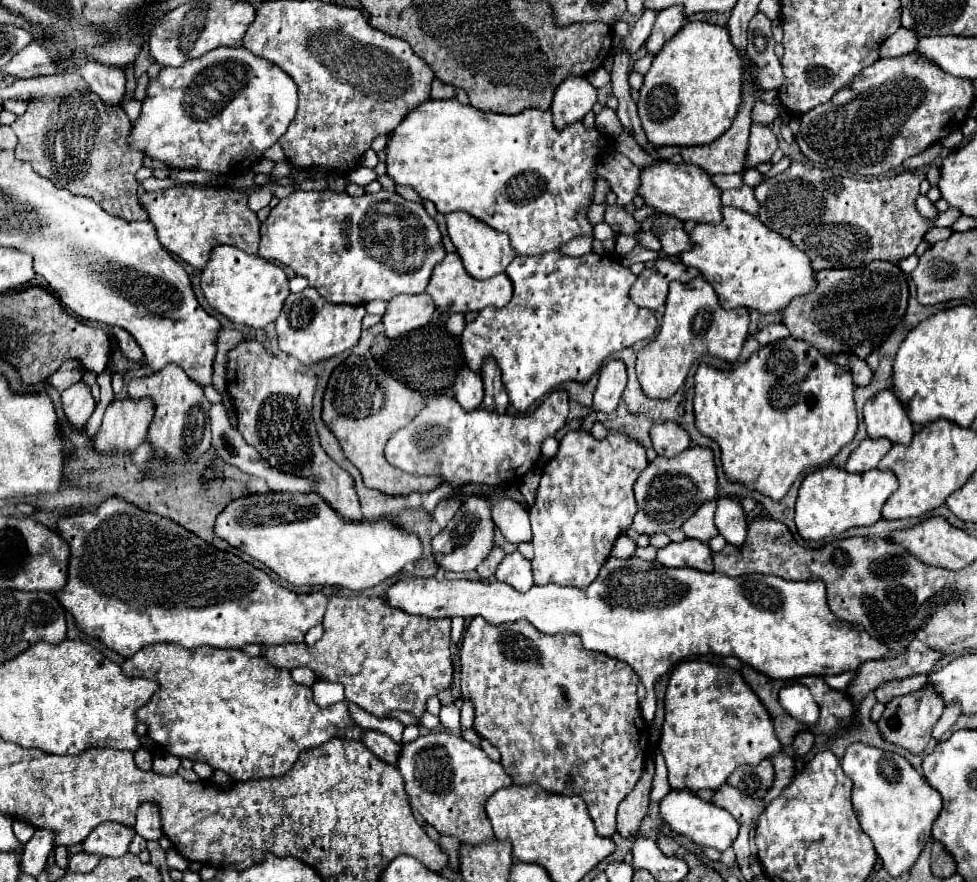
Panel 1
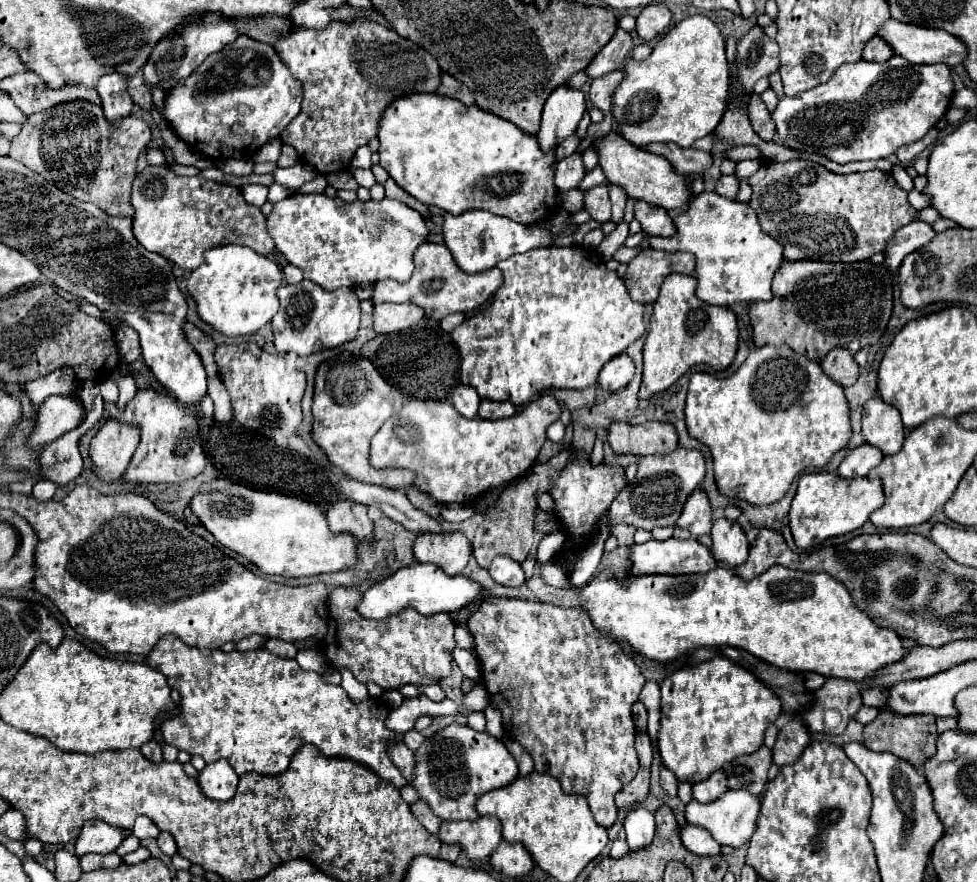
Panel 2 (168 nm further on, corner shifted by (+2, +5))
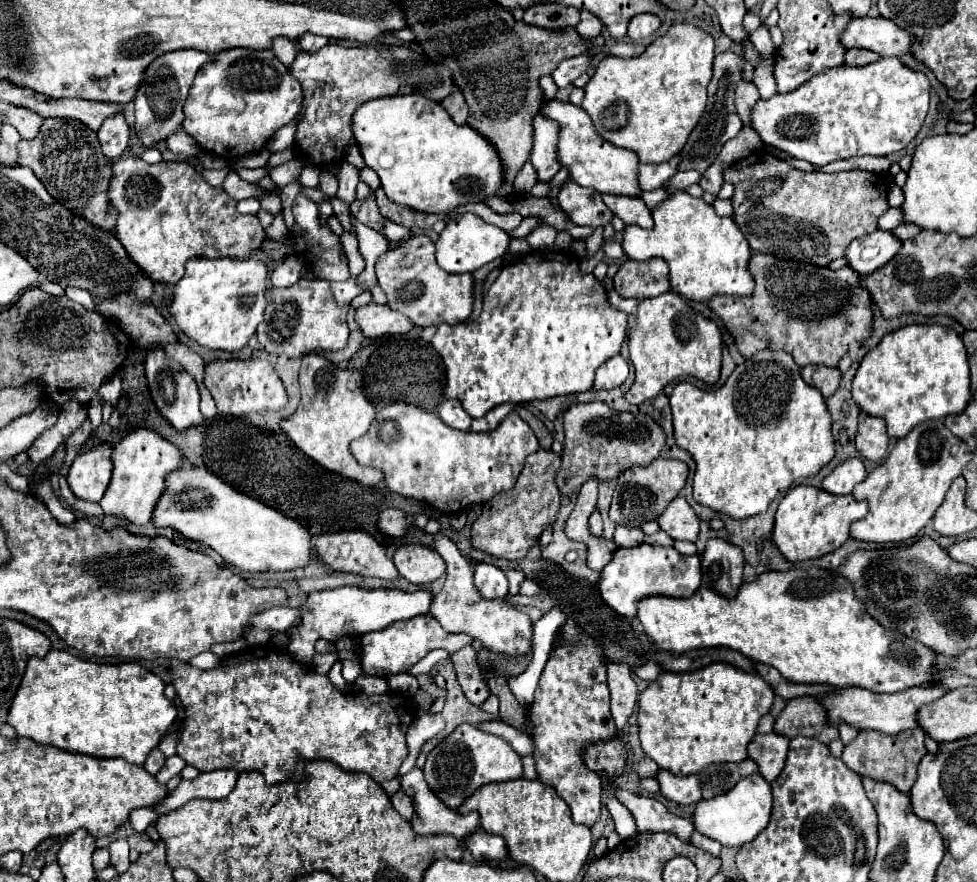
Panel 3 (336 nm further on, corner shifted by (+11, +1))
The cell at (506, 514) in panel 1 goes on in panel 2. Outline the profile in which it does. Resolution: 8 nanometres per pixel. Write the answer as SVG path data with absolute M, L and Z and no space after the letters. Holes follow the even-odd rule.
M555 531L545 536L537 548L537 561L545 563L550 560L563 546L566 536Z

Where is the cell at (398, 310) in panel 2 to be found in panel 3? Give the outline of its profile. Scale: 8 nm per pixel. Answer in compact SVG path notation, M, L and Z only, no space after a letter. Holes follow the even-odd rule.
M375 301L355 309L355 321L359 323L365 337L381 337L381 335L403 335L413 323L409 317L389 309L389 305L379 305Z

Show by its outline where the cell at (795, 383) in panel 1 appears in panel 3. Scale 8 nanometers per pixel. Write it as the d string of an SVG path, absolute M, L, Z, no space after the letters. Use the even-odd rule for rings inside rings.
M763 351L745 359L715 393L707 393L693 383L679 383L671 393L675 443L689 451L697 463L693 477L693 497L735 519L745 519L767 511L769 503L787 491L797 479L813 477L835 455L831 435L831 413L819 389L805 385L801 367L785 351Z

